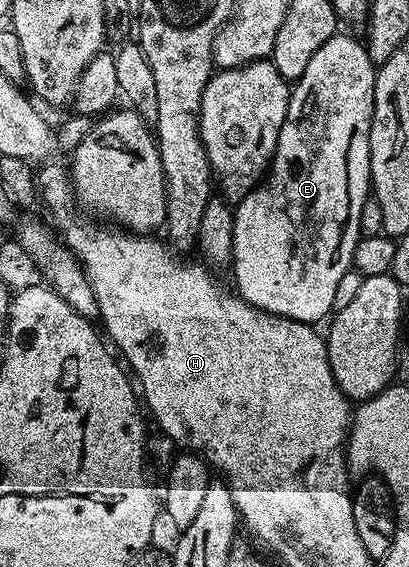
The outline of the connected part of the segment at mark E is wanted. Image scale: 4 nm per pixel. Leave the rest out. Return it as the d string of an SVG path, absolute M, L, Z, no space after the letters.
M345 32L331 36L328 44L322 45L312 60L308 60L308 68L304 68L304 76L300 76L293 83L290 91L288 112L284 116L284 124L280 128L278 143L274 149L274 158L270 162L268 173L261 183L255 186L254 191L244 200L234 206L234 227L232 228L232 271L234 270L234 286L238 297L248 304L260 308L269 314L291 318L297 322L318 324L318 321L334 310L333 300L336 287L343 275L354 265L354 253L360 237L360 208L364 208L364 200L371 197L370 184L370 125L374 115L374 76L376 67L368 56L365 45L354 38L349 38Z

